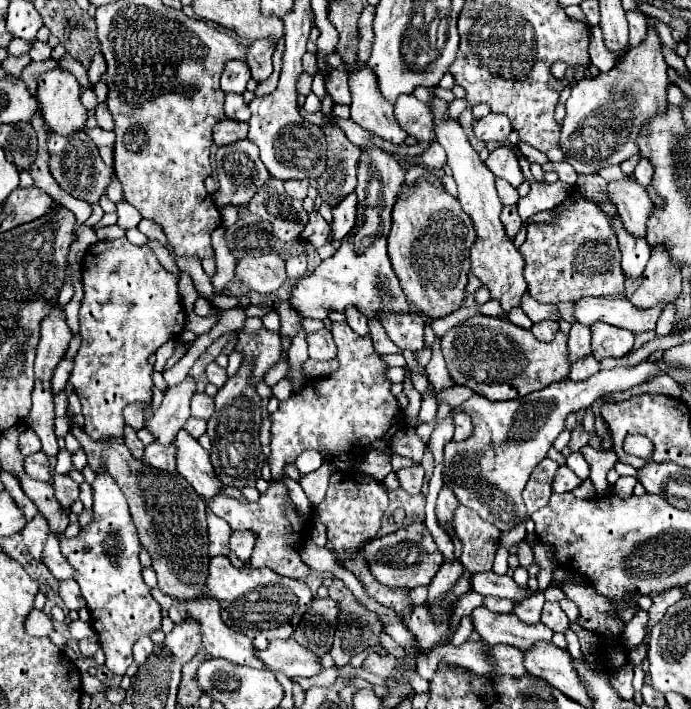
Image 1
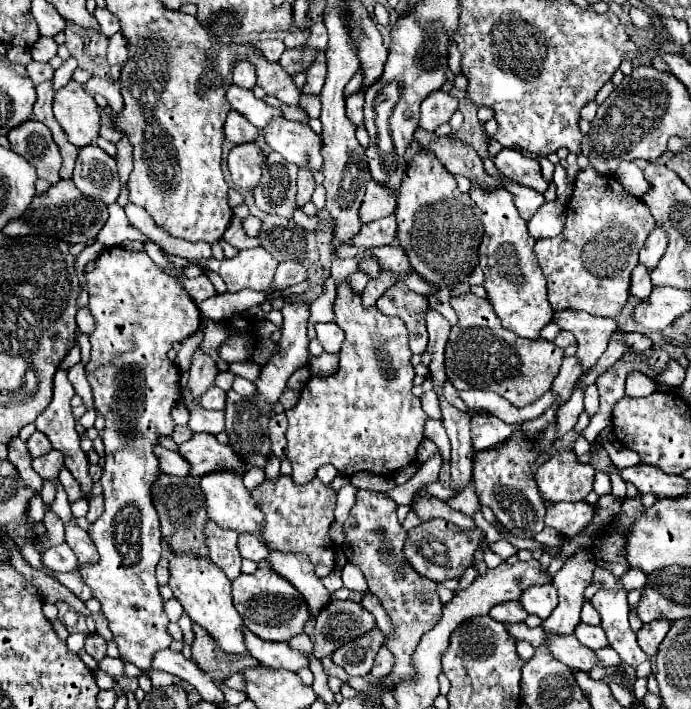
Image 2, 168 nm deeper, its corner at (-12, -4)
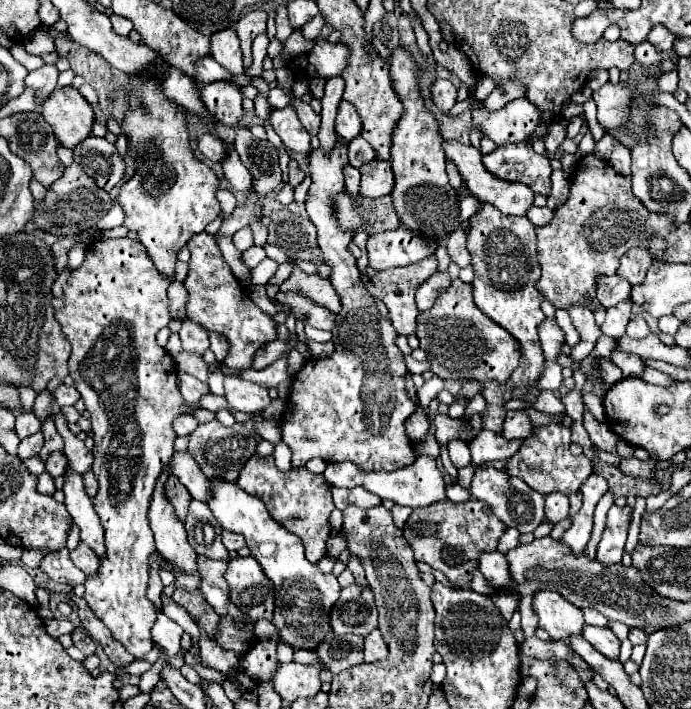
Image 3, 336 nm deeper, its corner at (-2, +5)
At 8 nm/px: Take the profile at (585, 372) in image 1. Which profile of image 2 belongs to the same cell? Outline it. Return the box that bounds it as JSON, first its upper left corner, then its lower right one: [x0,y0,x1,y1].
[584,386,600,416]

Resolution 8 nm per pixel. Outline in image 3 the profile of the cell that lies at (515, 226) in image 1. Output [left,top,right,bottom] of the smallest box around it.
[444,141,534,215]

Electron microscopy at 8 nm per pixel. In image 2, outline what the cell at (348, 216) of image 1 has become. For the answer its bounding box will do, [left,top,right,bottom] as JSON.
[360,180,396,224]

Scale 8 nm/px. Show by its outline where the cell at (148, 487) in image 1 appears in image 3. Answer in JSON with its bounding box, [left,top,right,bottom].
[166,475,192,521]

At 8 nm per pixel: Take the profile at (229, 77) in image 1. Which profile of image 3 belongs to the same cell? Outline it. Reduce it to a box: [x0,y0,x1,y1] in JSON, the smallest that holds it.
[210,29,244,73]

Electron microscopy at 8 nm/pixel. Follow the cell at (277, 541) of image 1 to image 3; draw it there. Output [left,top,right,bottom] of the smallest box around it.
[236,455,334,563]

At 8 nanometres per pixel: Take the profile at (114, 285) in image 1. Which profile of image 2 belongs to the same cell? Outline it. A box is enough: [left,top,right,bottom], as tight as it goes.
[78,248,200,670]

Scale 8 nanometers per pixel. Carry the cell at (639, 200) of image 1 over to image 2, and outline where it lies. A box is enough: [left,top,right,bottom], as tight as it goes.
[640,224,668,270]

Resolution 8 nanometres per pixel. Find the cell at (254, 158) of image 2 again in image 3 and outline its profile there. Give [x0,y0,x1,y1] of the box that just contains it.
[196,133,224,163]

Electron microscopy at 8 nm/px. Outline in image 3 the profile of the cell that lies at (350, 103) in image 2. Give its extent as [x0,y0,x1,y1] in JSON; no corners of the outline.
[336,101,362,141]

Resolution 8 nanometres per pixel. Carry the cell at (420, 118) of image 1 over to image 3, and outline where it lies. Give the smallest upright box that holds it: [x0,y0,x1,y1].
[432,79,458,111]

